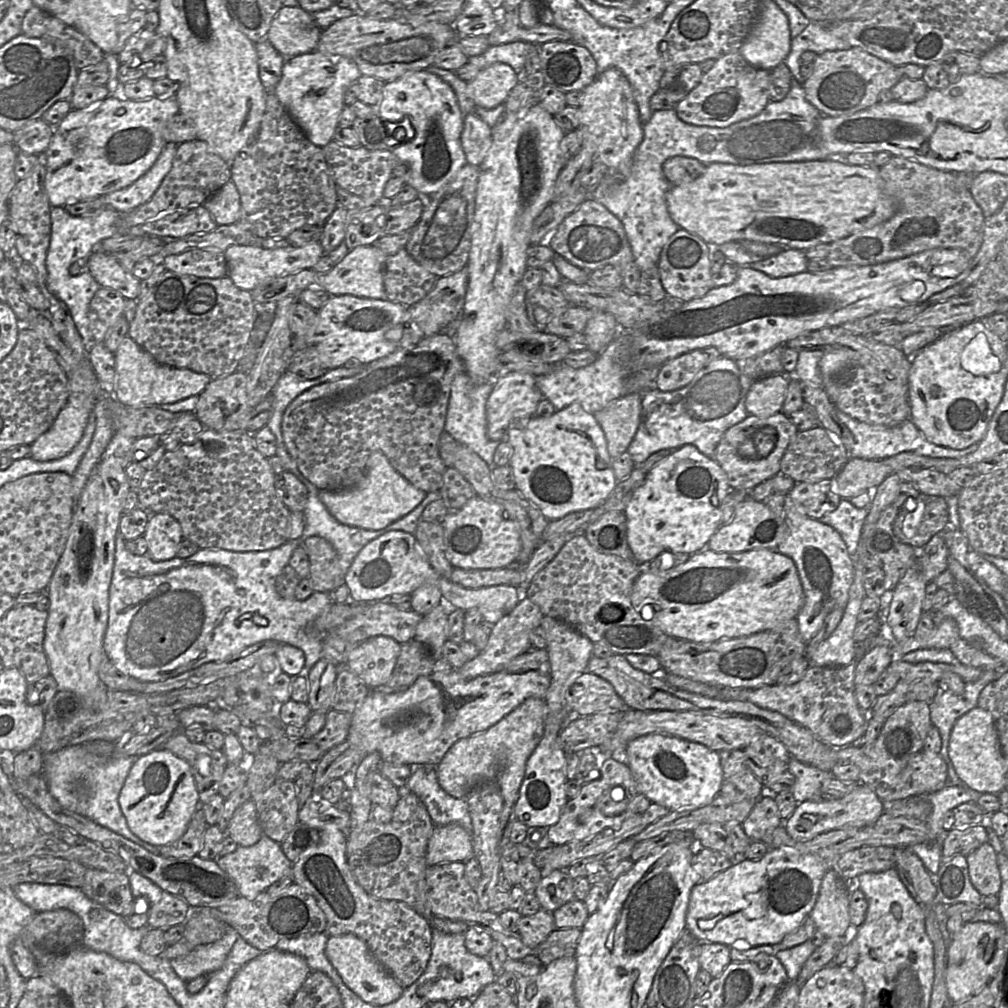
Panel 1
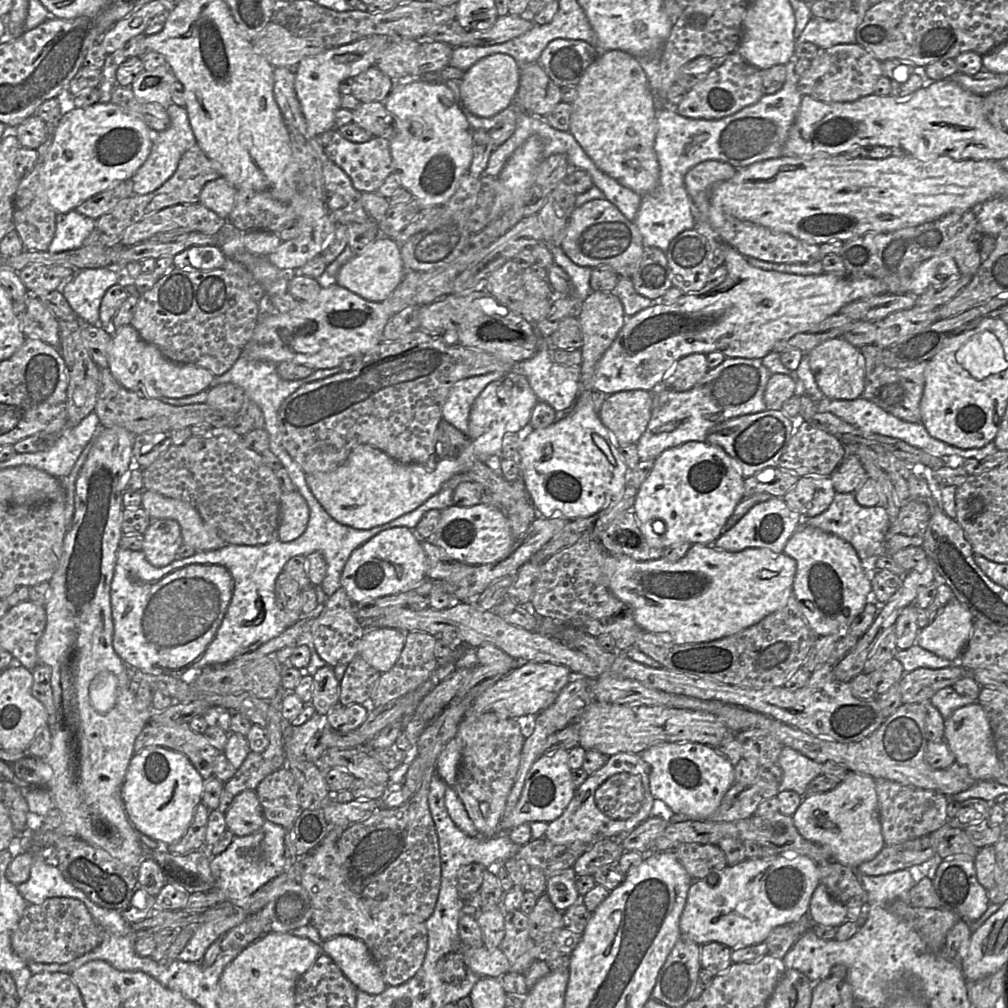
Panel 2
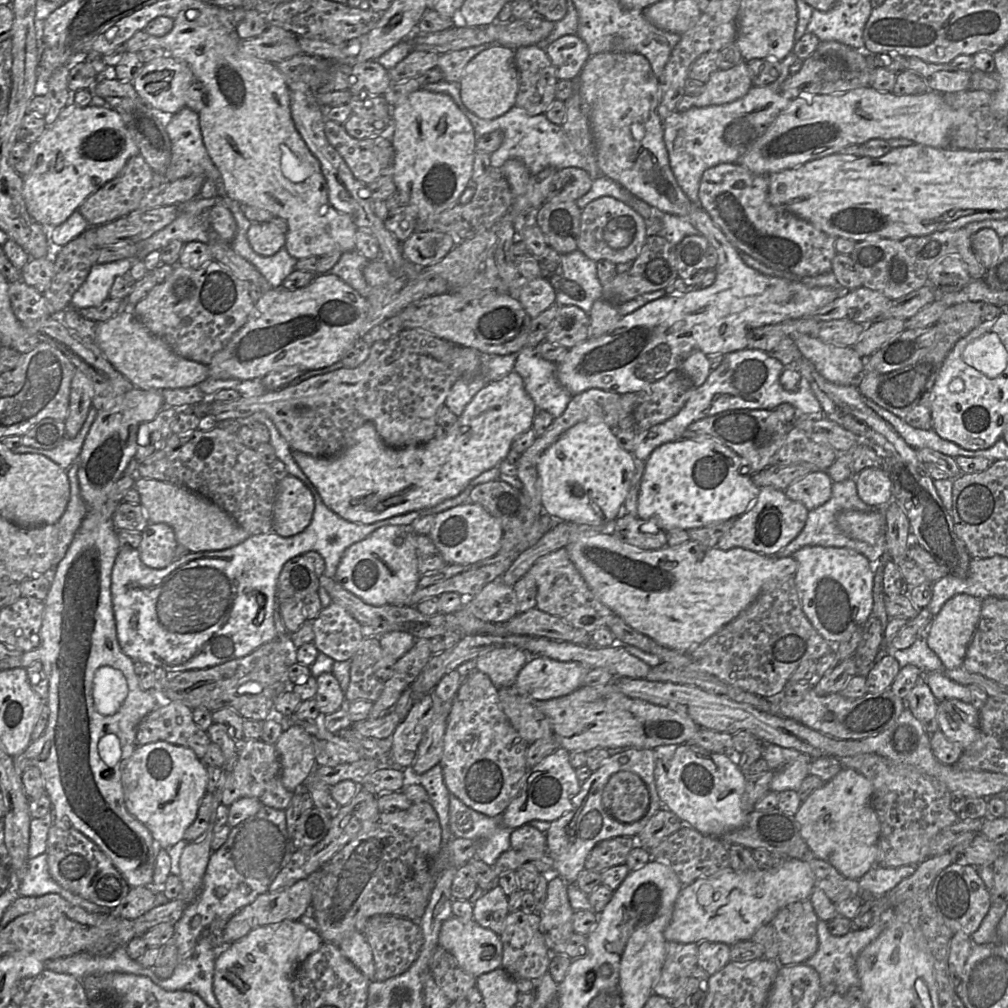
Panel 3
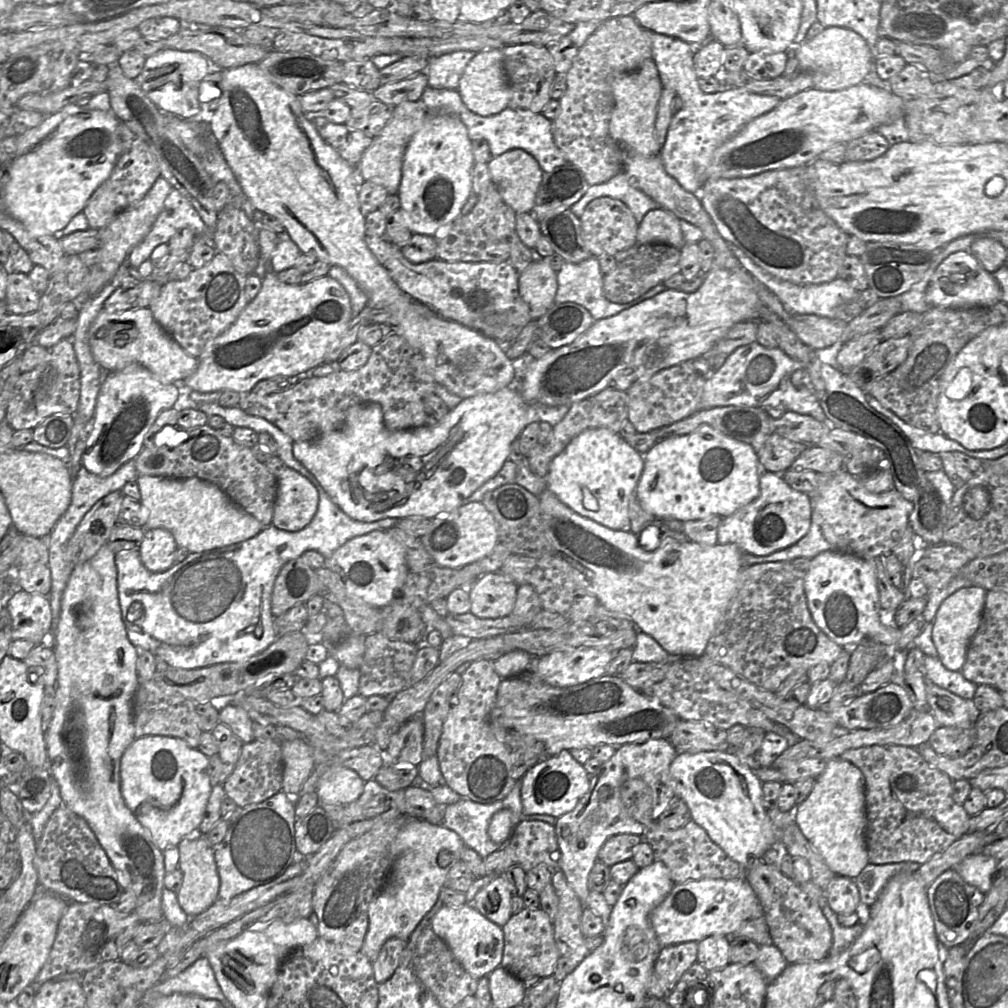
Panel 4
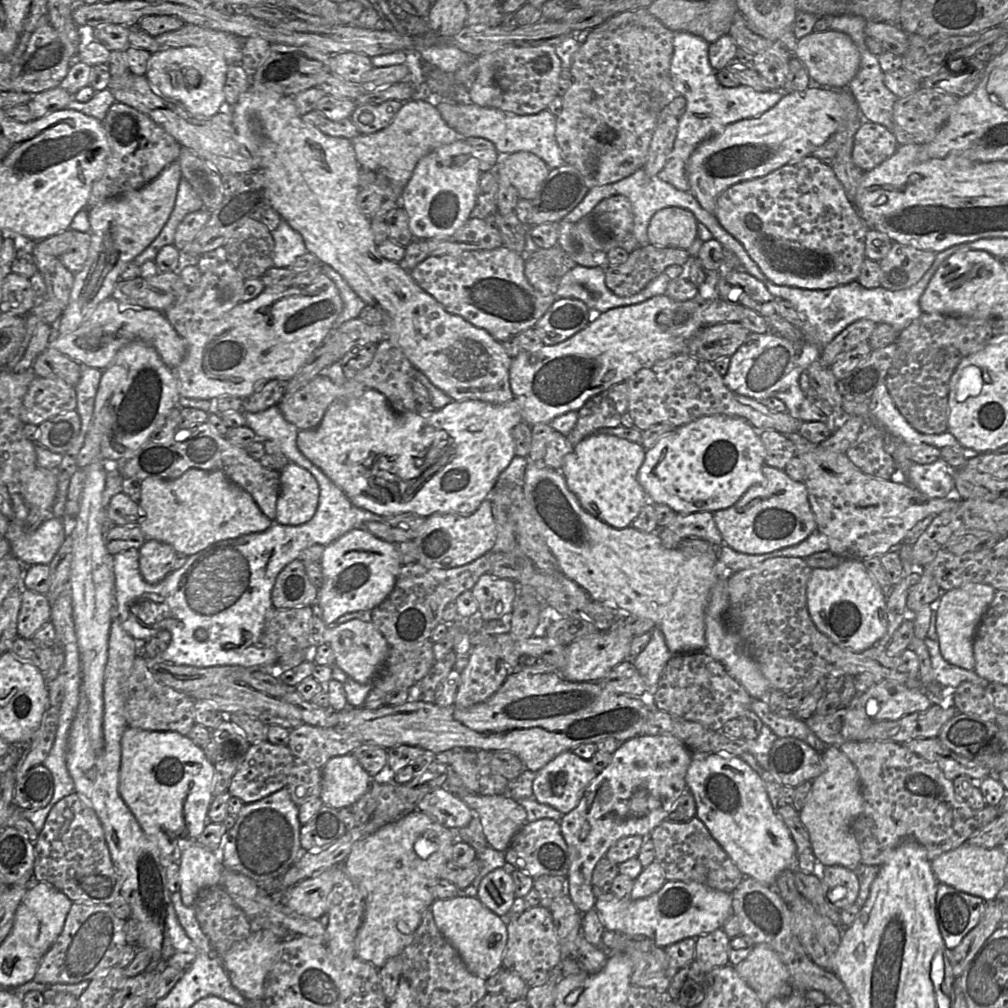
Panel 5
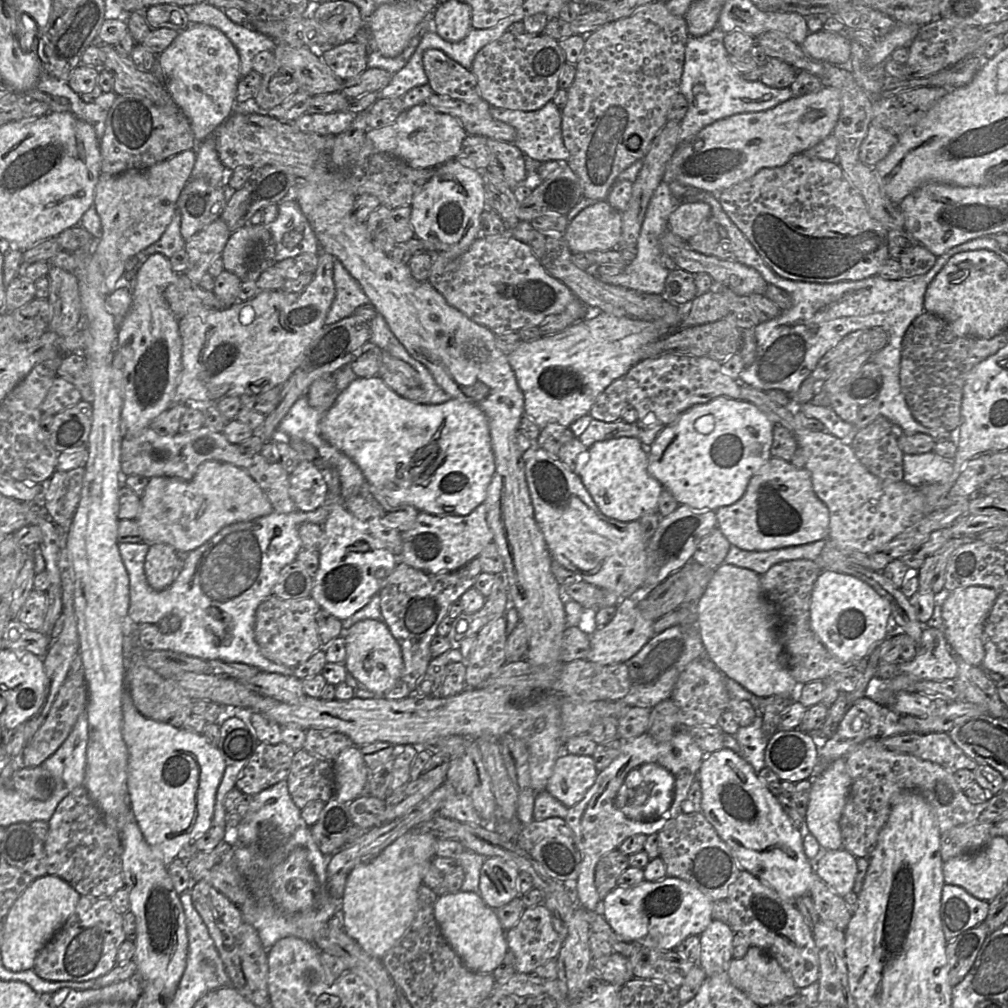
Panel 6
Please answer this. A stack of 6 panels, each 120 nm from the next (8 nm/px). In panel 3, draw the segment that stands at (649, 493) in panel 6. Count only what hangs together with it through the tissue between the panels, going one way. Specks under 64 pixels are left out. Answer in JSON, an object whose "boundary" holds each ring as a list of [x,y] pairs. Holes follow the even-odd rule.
{"boundary":[[[583,421],[569,428],[541,455],[537,470],[544,513],[557,521],[606,524],[625,514],[624,502],[635,474],[634,456],[620,447],[615,428],[606,423]]]}

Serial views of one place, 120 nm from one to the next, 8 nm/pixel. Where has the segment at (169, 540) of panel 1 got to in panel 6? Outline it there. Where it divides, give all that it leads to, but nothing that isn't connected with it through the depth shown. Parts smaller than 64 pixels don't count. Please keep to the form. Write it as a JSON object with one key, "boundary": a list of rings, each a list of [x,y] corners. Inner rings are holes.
{"boundary":[[[149,544],[144,562],[144,574],[148,585],[161,591],[175,580],[176,550],[167,544]]]}

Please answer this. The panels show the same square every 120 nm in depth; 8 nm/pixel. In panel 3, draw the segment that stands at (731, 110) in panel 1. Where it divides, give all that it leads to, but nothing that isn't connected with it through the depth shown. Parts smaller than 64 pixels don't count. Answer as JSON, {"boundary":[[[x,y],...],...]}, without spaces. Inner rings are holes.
{"boundary":[[[743,60],[730,69],[719,69],[714,72],[706,82],[702,93],[684,94],[675,111],[685,112],[693,107],[731,103],[745,96],[752,86],[748,63]]]}

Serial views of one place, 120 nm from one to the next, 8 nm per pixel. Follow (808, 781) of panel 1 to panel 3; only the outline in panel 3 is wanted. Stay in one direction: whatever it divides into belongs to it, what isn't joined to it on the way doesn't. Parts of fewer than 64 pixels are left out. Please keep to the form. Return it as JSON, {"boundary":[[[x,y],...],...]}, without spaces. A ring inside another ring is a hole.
{"boundary":[[[764,744],[762,757],[774,773],[770,791],[777,793],[787,790],[798,792],[803,780],[810,774],[813,761],[808,754],[775,744]]]}

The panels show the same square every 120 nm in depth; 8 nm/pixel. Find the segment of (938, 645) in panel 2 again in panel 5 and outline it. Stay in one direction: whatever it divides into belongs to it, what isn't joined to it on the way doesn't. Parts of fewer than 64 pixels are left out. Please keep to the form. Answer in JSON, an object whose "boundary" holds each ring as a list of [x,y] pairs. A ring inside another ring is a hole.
{"boundary":[[[967,583],[942,593],[936,617],[936,632],[940,652],[948,663],[966,670],[974,670],[973,644],[976,629],[992,602],[995,592],[996,590],[988,584]]]}

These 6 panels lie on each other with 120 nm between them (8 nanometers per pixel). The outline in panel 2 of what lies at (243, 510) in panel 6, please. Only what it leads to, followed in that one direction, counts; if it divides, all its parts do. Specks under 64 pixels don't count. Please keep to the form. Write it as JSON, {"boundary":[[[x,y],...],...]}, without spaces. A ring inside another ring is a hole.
{"boundary":[[[143,490],[141,507],[151,521],[175,520],[181,528],[183,543],[193,547],[197,552],[217,550],[230,545],[187,502],[165,497],[154,491]]]}

